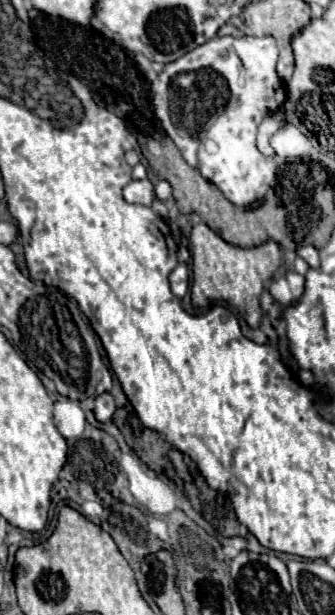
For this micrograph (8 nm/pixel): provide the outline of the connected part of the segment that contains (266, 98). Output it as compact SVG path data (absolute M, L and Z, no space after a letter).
M242 36L242 38L212 38L202 46L196 46L192 52L182 58L166 64L162 74L154 84L154 112L162 122L162 128L180 148L186 162L194 164L198 172L216 184L224 196L236 206L250 206L264 198L276 176L274 158L266 158L256 148L256 130L260 122L274 114L286 100L284 82L276 74L278 48L274 38L262 36Z

